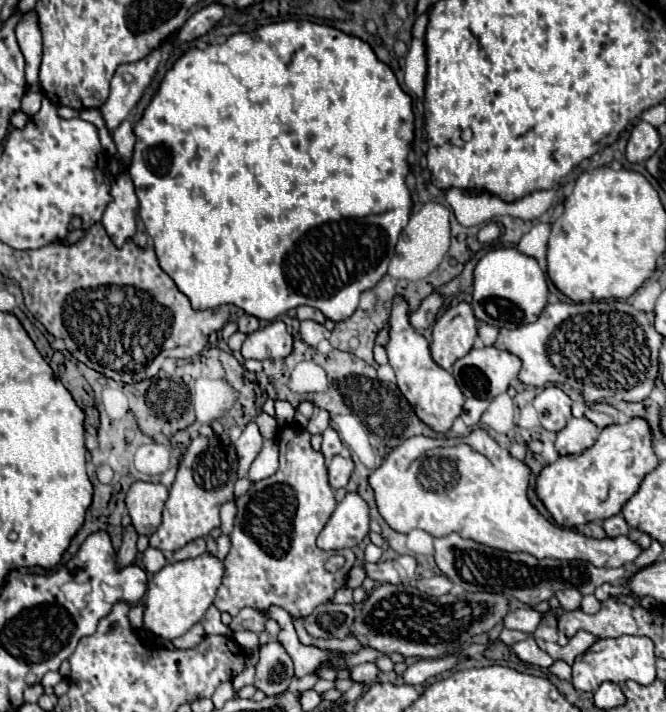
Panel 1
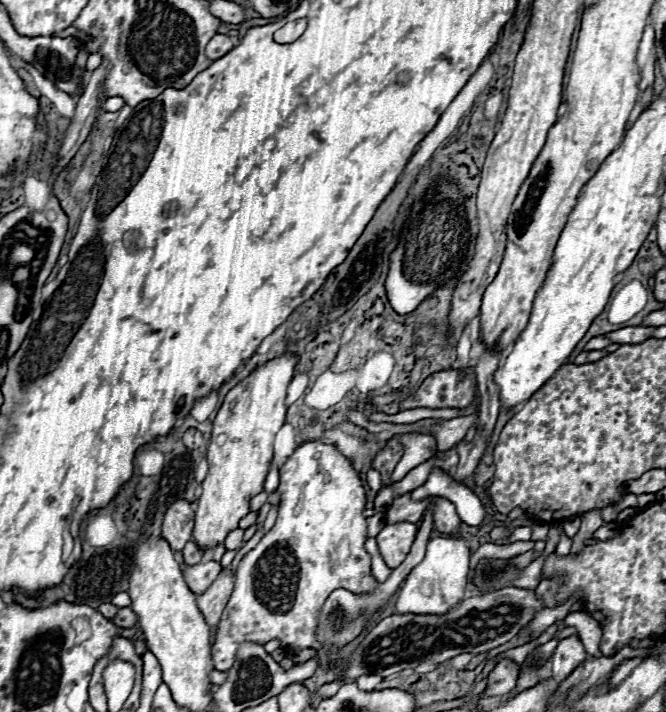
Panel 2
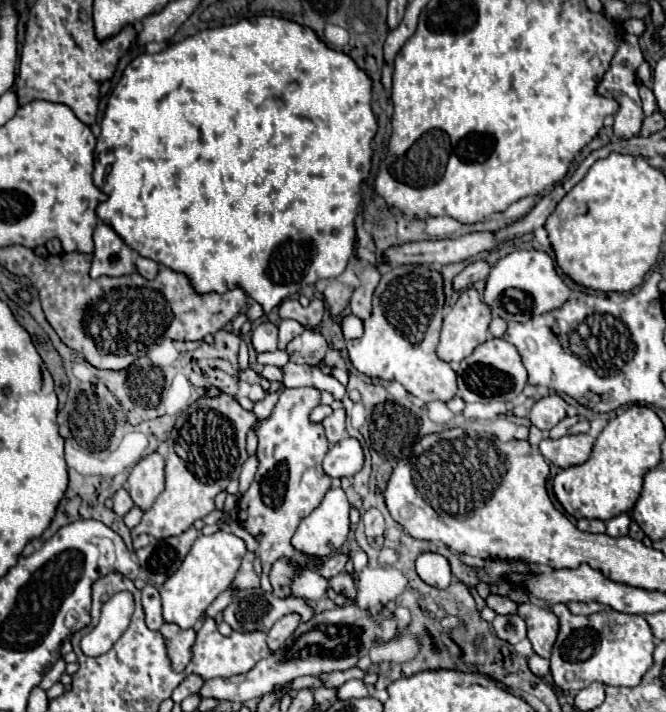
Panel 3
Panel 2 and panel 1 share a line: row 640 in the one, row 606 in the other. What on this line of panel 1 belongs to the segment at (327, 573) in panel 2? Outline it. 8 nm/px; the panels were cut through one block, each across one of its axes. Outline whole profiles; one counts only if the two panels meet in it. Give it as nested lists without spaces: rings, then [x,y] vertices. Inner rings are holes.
[[[292,424],[292,426],[282,426],[276,438],[280,448],[280,466],[276,474],[252,484],[250,490],[236,500],[238,514],[236,514],[234,530],[230,534],[232,548],[224,558],[226,574],[214,598],[214,606],[220,612],[228,612],[230,616],[236,616],[244,606],[260,608],[266,612],[272,604],[276,604],[284,608],[290,616],[306,618],[308,614],[312,614],[316,606],[328,602],[334,596],[334,592],[344,586],[346,576],[354,564],[352,550],[340,550],[336,554],[342,554],[346,558],[346,564],[336,572],[328,572],[324,568],[324,562],[330,556],[334,556],[334,552],[324,552],[316,548],[316,536],[332,516],[336,508],[336,500],[334,500],[334,490],[328,484],[328,470],[324,464],[324,456],[322,452],[316,452],[310,446],[310,432]]]

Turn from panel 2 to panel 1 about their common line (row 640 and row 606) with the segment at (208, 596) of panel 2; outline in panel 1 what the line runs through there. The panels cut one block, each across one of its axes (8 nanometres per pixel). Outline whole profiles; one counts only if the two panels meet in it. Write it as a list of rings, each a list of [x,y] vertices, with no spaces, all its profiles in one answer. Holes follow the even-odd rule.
[[[210,606],[204,620],[202,620],[202,626],[208,634],[220,634],[220,636],[232,636],[232,632],[228,632],[228,628],[222,624],[220,620],[220,612],[216,606]]]

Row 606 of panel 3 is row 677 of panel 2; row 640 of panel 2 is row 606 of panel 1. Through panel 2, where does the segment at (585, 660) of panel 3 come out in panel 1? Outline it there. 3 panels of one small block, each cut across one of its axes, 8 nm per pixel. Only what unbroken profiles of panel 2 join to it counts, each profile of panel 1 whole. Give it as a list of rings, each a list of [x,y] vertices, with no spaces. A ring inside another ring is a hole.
[[[566,588],[564,592],[556,592],[556,598],[560,602],[560,608],[570,612],[570,610],[578,610],[580,608],[580,592],[576,592],[576,588]]]

